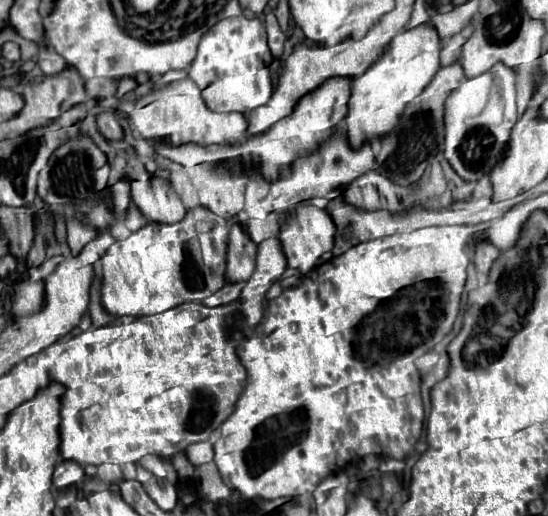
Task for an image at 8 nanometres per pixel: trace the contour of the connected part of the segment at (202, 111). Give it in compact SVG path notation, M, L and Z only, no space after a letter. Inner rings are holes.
M186 77L182 81L170 83L162 89L162 99L156 99L148 105L136 105L136 109L130 113L130 119L134 121L138 133L144 139L150 141L168 141L170 145L182 145L182 143L198 143L198 145L212 145L212 143L236 143L240 141L248 129L248 121L242 113L214 113L206 107L200 89L196 83Z

